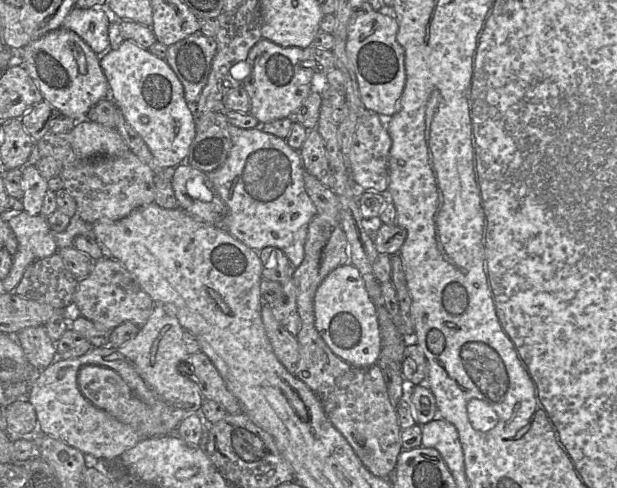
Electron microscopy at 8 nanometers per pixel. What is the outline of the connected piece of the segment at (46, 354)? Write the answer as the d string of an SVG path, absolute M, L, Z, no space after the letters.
M44 325L25 328L17 333L17 337L36 372L49 367L57 358L56 343L47 335Z

